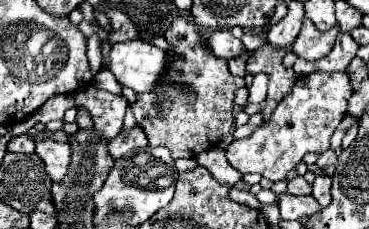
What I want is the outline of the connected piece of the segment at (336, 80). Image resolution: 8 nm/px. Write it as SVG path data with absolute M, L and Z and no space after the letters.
M314 72L298 78L292 92L274 108L270 120L264 120L248 138L234 140L226 148L228 162L242 174L256 172L272 182L286 180L288 172L308 152L324 152L330 148L330 138L346 116L350 96L352 84L346 72Z

